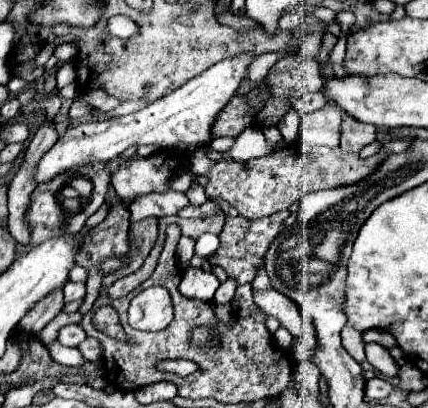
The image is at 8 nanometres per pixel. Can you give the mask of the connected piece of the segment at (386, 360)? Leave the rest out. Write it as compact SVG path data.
M366 343L366 359L374 365L374 369L378 373L384 373L388 377L396 377L398 375L398 363L394 361L394 357L390 355L388 349L384 349L378 343Z

